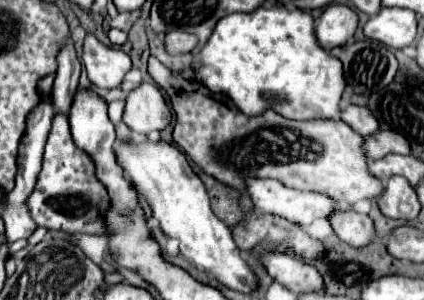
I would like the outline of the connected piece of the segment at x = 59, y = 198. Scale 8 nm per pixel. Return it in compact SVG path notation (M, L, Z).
M62 112L56 114L52 120L52 130L44 148L42 170L38 174L36 190L28 198L28 206L38 226L64 230L68 234L108 236L108 226L104 218L104 212L110 206L108 190L96 178L96 166L92 158L74 144L68 126L68 116Z

